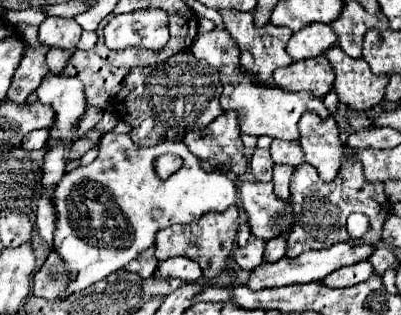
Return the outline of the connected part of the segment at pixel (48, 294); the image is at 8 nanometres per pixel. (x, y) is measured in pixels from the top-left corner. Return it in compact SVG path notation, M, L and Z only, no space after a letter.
M54 249L50 251L42 269L34 275L32 283L32 293L44 299L58 299L62 295L62 289L66 289L70 283L70 273L62 271L62 257L58 257Z

